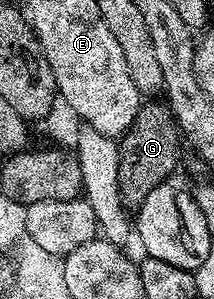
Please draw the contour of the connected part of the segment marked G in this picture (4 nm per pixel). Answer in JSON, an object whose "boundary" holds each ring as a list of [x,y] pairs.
{"boundary":[[[142,102],[135,121],[119,139],[119,193],[126,209],[141,207],[143,201],[147,201],[147,193],[168,180],[165,178],[177,167],[177,143],[177,122],[168,103]]]}

